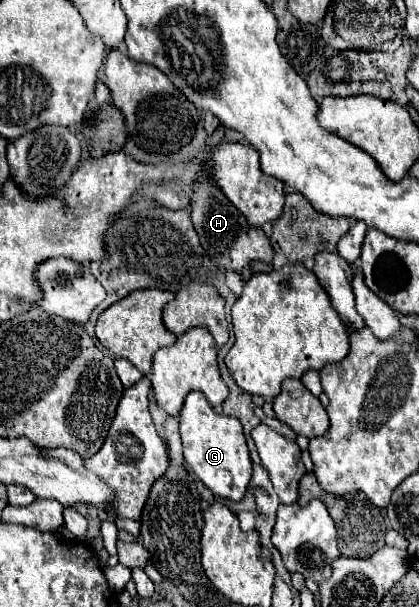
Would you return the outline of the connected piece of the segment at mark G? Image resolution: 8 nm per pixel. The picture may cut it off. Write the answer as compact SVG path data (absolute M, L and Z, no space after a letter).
M193 390L187 394L179 414L179 434L183 440L183 456L195 476L215 494L231 500L241 500L251 480L251 458L243 436L241 422L225 414L217 414L205 394Z

